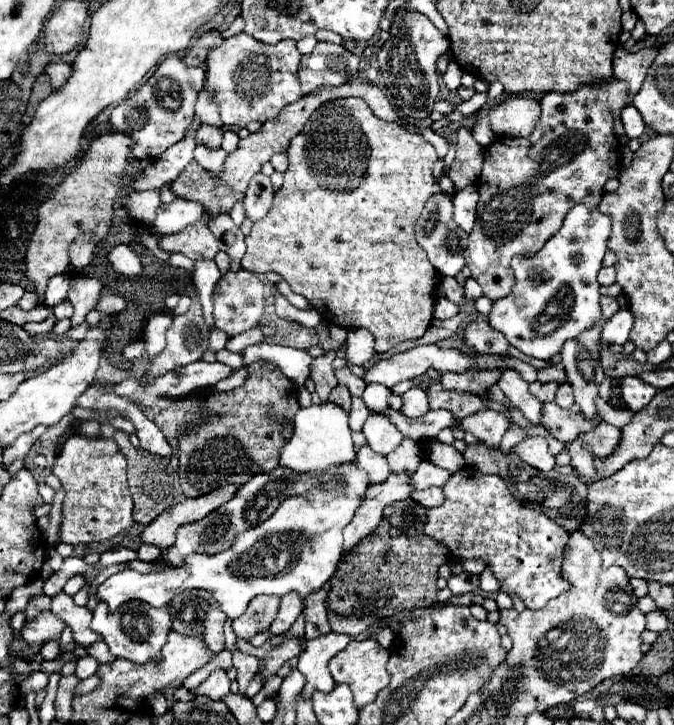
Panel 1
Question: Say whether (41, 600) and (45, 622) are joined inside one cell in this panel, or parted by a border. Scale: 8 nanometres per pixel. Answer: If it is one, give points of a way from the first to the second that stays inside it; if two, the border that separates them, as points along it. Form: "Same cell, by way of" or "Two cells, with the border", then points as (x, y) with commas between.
Two cells, with the border (26, 622), (34, 620), (40, 613), (43, 613), (44, 611), (51, 610)

